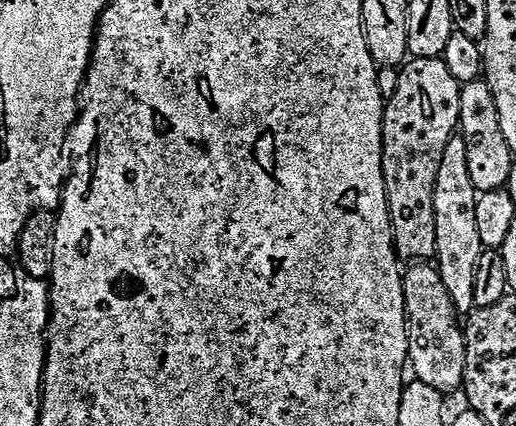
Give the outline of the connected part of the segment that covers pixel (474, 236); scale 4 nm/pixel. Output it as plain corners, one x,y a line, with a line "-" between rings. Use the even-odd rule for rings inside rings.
460,135
449,137
447,147
443,147
443,159
439,159
439,171
435,171
435,264
443,279
443,287
447,287
447,295
451,295
451,303
461,315
474,308
475,267
483,252
479,226
475,224
478,192
467,172
467,147
463,139

